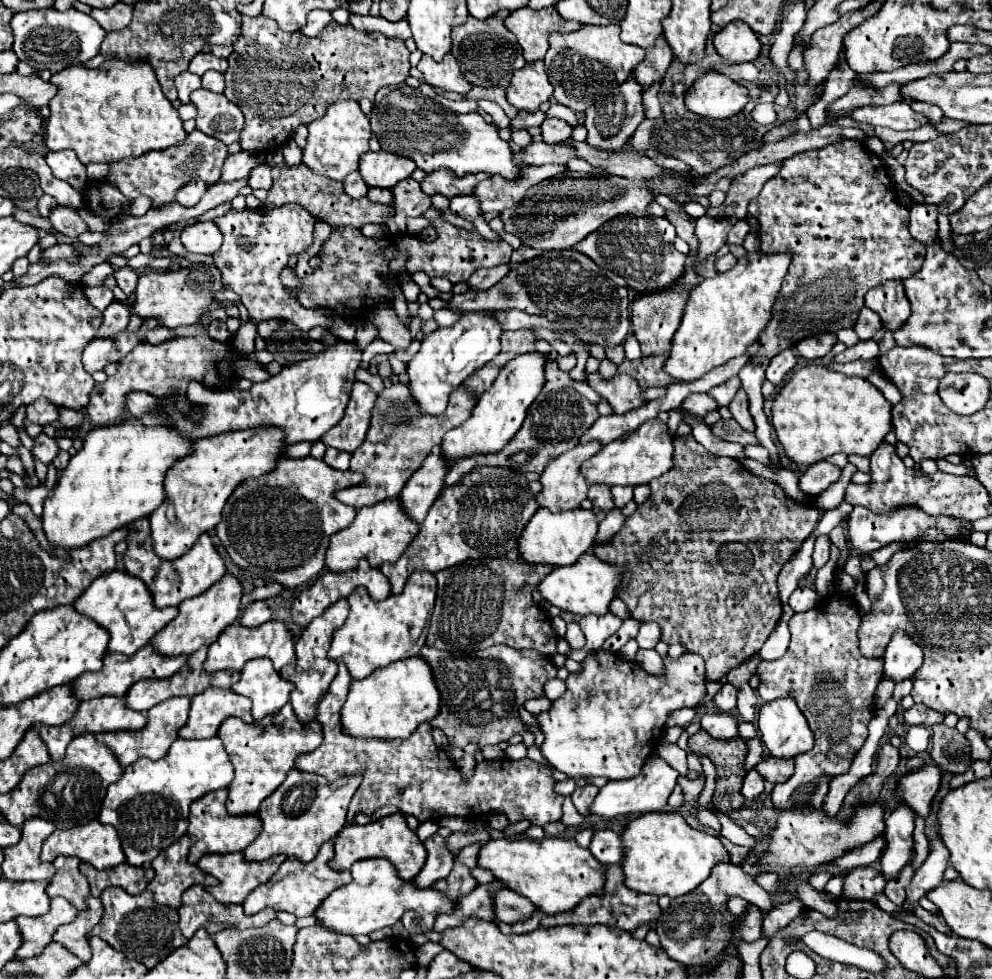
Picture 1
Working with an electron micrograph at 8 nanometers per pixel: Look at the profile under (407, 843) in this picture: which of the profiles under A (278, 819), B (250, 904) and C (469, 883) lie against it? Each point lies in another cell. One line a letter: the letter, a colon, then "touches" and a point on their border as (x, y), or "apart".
A: touches (338, 832)
B: touches (332, 857)
C: apart

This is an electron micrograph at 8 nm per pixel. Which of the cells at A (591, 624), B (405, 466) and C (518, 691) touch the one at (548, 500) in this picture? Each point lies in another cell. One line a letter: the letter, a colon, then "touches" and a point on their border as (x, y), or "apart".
A: apart
B: apart
C: apart

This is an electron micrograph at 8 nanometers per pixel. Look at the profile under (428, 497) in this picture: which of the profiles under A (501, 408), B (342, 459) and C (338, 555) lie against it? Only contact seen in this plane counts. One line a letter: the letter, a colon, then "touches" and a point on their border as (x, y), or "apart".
A: touches (442, 455)
B: apart
C: touches (405, 512)

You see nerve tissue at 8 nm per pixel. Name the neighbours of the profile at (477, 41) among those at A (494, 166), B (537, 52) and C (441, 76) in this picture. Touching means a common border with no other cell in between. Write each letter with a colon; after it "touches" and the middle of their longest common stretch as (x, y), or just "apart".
A: apart
B: touches (517, 40)
C: touches (460, 68)

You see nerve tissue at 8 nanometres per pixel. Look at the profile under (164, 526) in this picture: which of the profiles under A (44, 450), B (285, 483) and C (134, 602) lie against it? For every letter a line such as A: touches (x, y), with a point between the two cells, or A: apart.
A: apart
B: touches (241, 483)
C: apart

